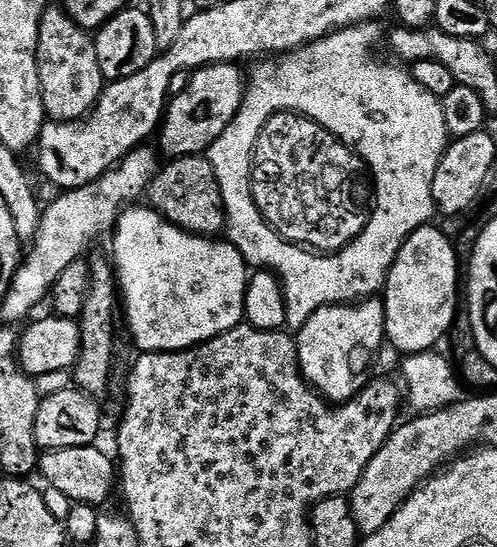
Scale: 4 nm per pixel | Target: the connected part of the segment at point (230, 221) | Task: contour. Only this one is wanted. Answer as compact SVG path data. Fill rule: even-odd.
M366 21L362 25L339 29L338 32L330 33L311 45L304 45L292 53L279 56L277 60L266 59L258 63L263 65L256 66L254 74L249 74L246 98L242 100L240 111L236 111L236 119L227 127L224 135L220 135L216 143L212 143L208 151L212 171L216 171L220 195L224 199L225 236L230 244L240 251L247 266L258 271L269 271L278 278L286 300L286 325L294 331L302 329L313 313L320 311L320 307L352 305L377 298L386 288L390 268L392 263L396 263L396 255L400 255L400 247L404 247L406 240L421 225L431 224L430 216L435 216L436 213L432 199L432 179L448 144L442 103L439 97L432 95L432 91L424 91L424 87L416 83L409 68L398 63L385 65L374 58L374 48L384 41L384 29L382 33L380 26L381 24L373 21ZM288 112L311 117L316 124L327 129L332 136L344 142L357 154L364 162L365 168L367 165L374 176L374 189L378 192L378 210L369 214L362 234L351 245L346 245L337 253L319 255L309 248L295 245L293 241L286 241L265 221L254 202L250 183L258 136L269 117Z

